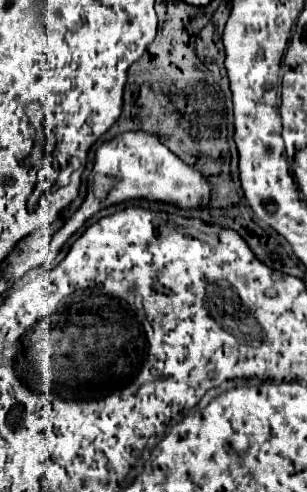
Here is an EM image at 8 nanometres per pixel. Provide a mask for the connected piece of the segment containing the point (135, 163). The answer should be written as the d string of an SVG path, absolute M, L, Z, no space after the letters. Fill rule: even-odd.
M124 133L116 139L102 143L96 151L96 163L90 175L88 195L82 207L66 221L58 231L58 253L62 245L98 211L128 201L128 199L146 199L174 205L178 209L206 209L210 203L212 187L208 179L194 167L178 159L168 147L164 147L154 135L148 133Z

